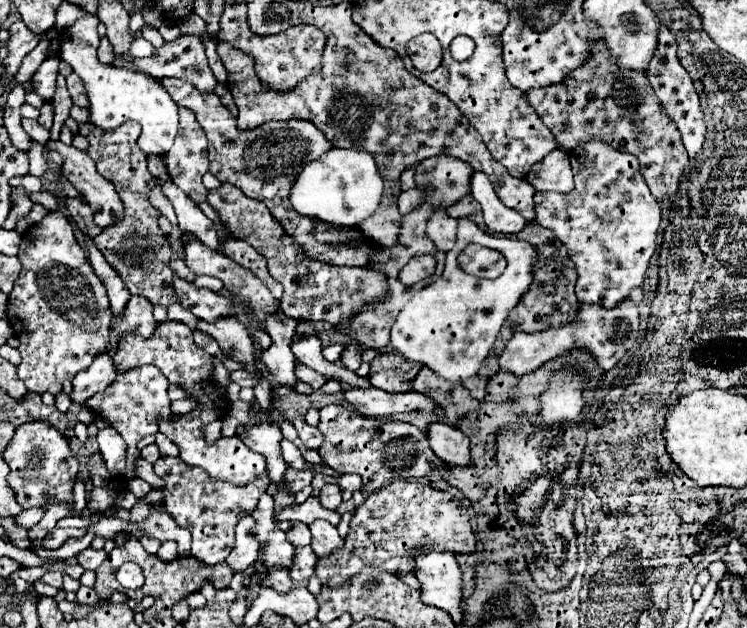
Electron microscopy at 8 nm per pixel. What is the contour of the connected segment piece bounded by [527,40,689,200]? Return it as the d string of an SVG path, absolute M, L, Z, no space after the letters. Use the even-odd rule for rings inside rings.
M601 40L593 42L593 56L585 66L577 68L569 80L529 92L527 100L537 110L543 124L553 132L557 148L569 152L577 142L609 142L613 148L629 152L639 160L645 182L657 200L673 196L679 188L679 178L689 164L689 156L677 124L669 120L659 98L653 94L645 72L619 68L611 62L611 52Z

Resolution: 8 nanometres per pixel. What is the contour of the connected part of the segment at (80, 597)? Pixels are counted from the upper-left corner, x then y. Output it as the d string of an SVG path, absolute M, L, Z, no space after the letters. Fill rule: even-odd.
M81 585L76 592L76 599L80 604L83 605L93 605L100 601L105 601L100 596L98 596L92 588Z

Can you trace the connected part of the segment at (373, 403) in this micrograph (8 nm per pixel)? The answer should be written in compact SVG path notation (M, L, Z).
M345 388L343 398L367 418L393 418L401 412L437 412L435 402L419 392L389 394L377 388Z

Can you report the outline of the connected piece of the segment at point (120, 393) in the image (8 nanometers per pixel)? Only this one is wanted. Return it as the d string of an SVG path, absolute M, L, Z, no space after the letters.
M145 366L145 368L135 368L133 372L125 372L125 376L117 376L117 380L105 388L103 392L97 392L85 402L91 410L101 412L103 418L109 418L111 426L121 434L121 438L127 442L127 480L133 480L135 474L135 460L139 458L137 442L147 436L157 432L157 416L159 418L173 418L169 410L169 396L167 396L167 380L159 372L159 368Z

